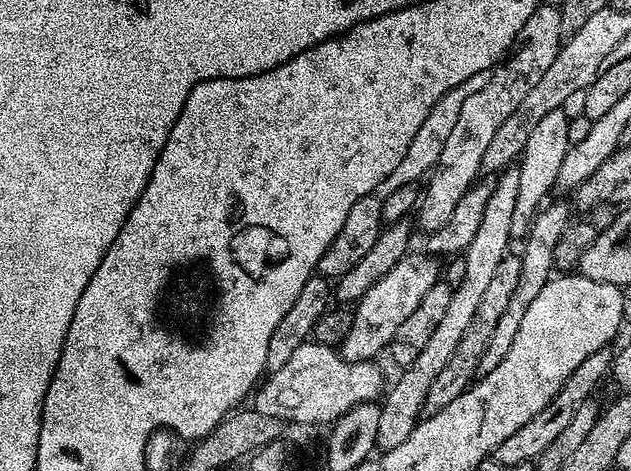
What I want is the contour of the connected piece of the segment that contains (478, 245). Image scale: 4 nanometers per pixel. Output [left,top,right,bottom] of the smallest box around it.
[376,168,520,452]

